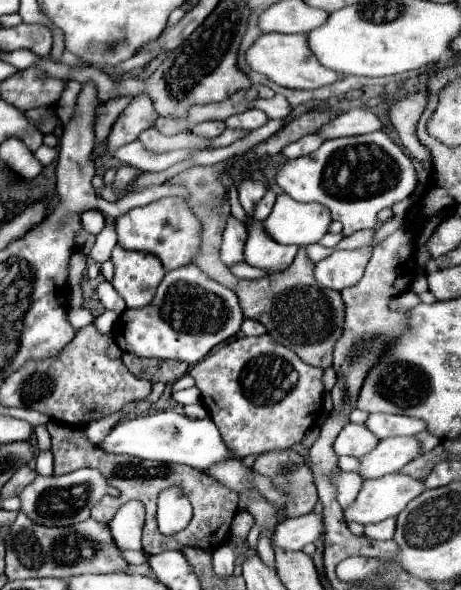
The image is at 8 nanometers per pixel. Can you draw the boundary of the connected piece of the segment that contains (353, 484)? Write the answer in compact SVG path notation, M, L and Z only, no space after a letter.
M336 470L330 474L330 480L336 488L336 498L342 508L348 508L350 502L356 500L360 488L362 488L362 478L356 472L344 472Z

